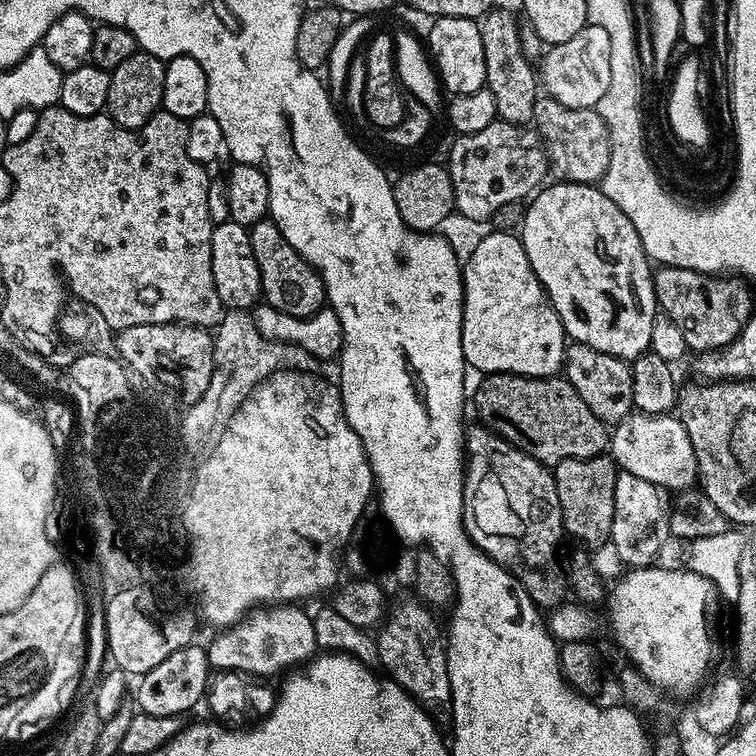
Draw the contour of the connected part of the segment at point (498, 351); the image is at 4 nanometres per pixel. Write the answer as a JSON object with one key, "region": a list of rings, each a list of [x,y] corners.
{"region":[[[492,230],[482,238],[478,250],[463,265],[462,271],[465,365],[469,369],[477,368],[480,374],[557,375],[566,364],[564,327],[530,266],[530,258],[526,258],[519,235]]]}

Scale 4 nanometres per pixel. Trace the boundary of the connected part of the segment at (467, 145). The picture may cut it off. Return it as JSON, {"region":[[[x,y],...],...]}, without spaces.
{"region":[[[497,118],[486,130],[469,136],[457,135],[455,139],[446,167],[454,186],[455,211],[466,218],[491,221],[502,206],[515,200],[527,201],[549,179],[548,153],[541,137],[531,127],[512,125]]]}

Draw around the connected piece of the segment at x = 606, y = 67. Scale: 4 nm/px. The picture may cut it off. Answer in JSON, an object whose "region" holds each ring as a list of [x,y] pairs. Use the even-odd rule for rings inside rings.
{"region":[[[585,24],[582,30],[578,30],[578,34],[574,34],[574,38],[570,38],[570,42],[551,45],[542,56],[542,60],[544,60],[542,84],[545,89],[548,87],[547,95],[562,106],[596,108],[599,105],[602,94],[606,94],[606,90],[612,87],[610,56],[610,34],[606,34],[606,30],[602,30],[602,26],[597,24]]]}

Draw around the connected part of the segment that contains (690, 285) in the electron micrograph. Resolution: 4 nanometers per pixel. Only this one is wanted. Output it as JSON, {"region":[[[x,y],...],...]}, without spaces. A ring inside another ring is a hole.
{"region":[[[661,267],[653,275],[657,305],[682,330],[693,353],[715,352],[733,344],[754,314],[752,292],[743,279],[732,274],[709,274],[689,268]]]}

